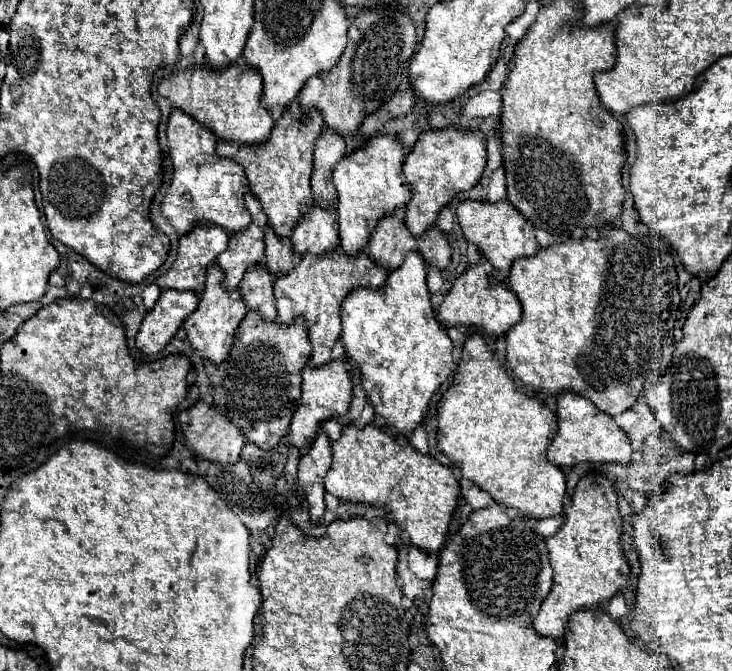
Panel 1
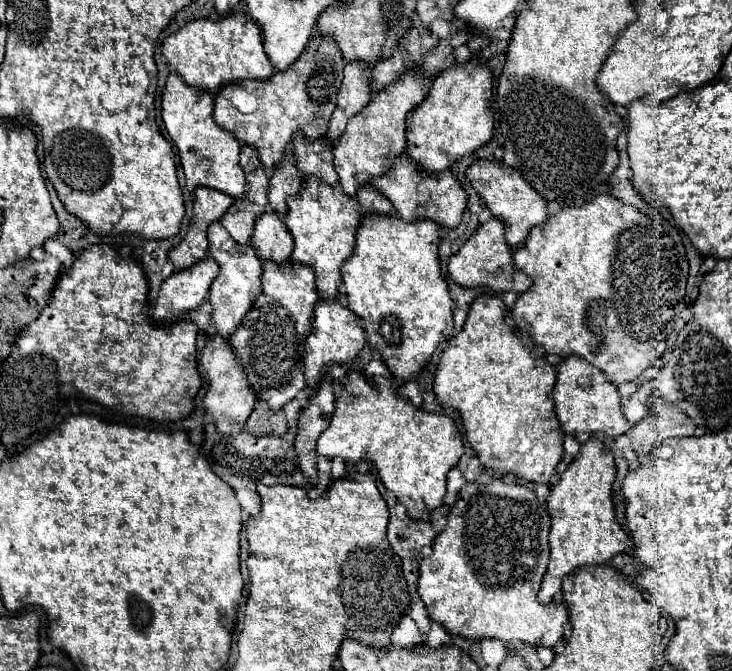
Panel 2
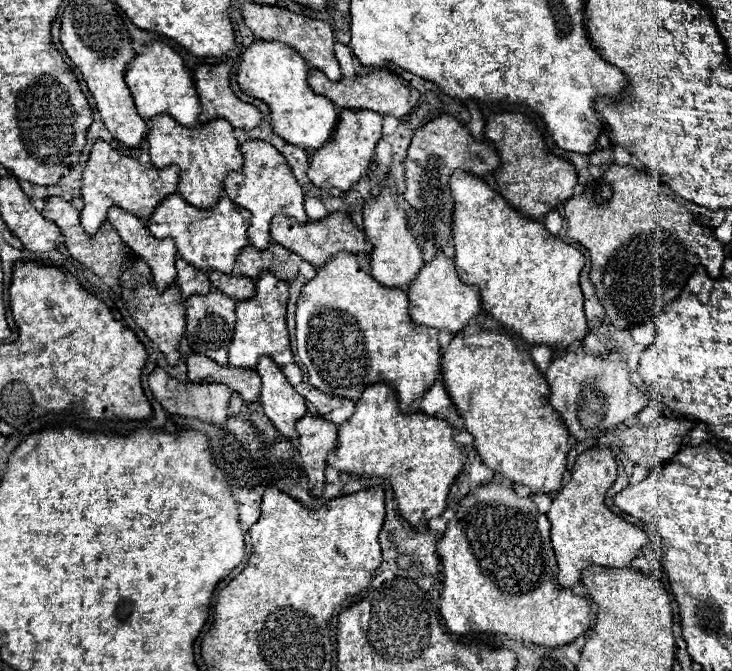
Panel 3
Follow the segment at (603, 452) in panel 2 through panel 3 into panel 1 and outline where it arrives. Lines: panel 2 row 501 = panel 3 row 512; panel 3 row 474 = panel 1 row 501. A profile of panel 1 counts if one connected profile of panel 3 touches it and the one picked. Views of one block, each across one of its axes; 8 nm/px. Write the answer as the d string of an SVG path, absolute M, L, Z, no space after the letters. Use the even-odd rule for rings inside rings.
M590 472L576 484L572 504L564 514L560 530L546 540L550 552L550 564L554 568L554 584L550 594L544 598L534 628L540 636L562 638L568 624L568 616L580 608L596 608L610 600L628 584L628 562L620 546L622 518L618 514L616 490L612 482L600 474Z

